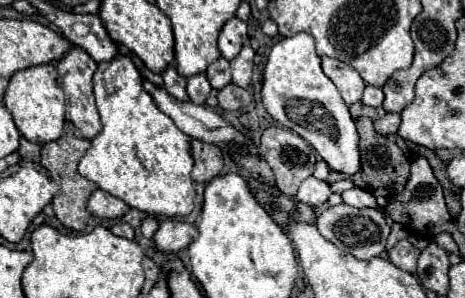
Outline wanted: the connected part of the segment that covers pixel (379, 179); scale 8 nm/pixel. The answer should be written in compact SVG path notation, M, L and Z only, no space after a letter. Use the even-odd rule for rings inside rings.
M359 118L357 120L357 130L359 130L359 136L361 136L359 148L361 148L363 172L355 174L355 176L345 176L345 174L337 174L337 172L329 172L329 182L341 180L341 178L353 178L355 186L371 192L373 196L393 198L393 196L401 194L405 190L407 180L409 180L409 160L405 158L401 148L395 142L391 142L389 138L381 136L379 132L375 132L371 118Z

